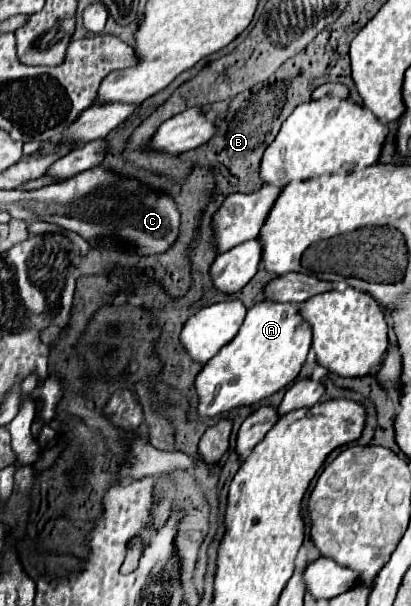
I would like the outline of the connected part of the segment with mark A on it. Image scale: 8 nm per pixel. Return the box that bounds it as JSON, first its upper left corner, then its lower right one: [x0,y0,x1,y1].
[195,299,311,417]

